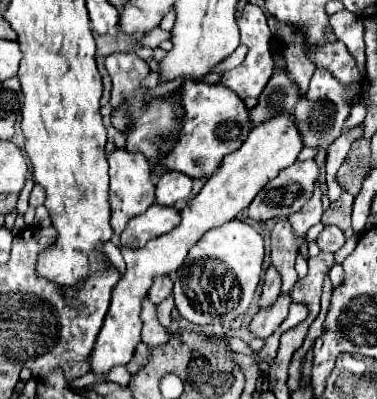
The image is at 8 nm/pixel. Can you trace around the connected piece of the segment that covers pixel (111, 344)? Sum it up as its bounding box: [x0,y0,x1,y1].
[91,112,303,374]

